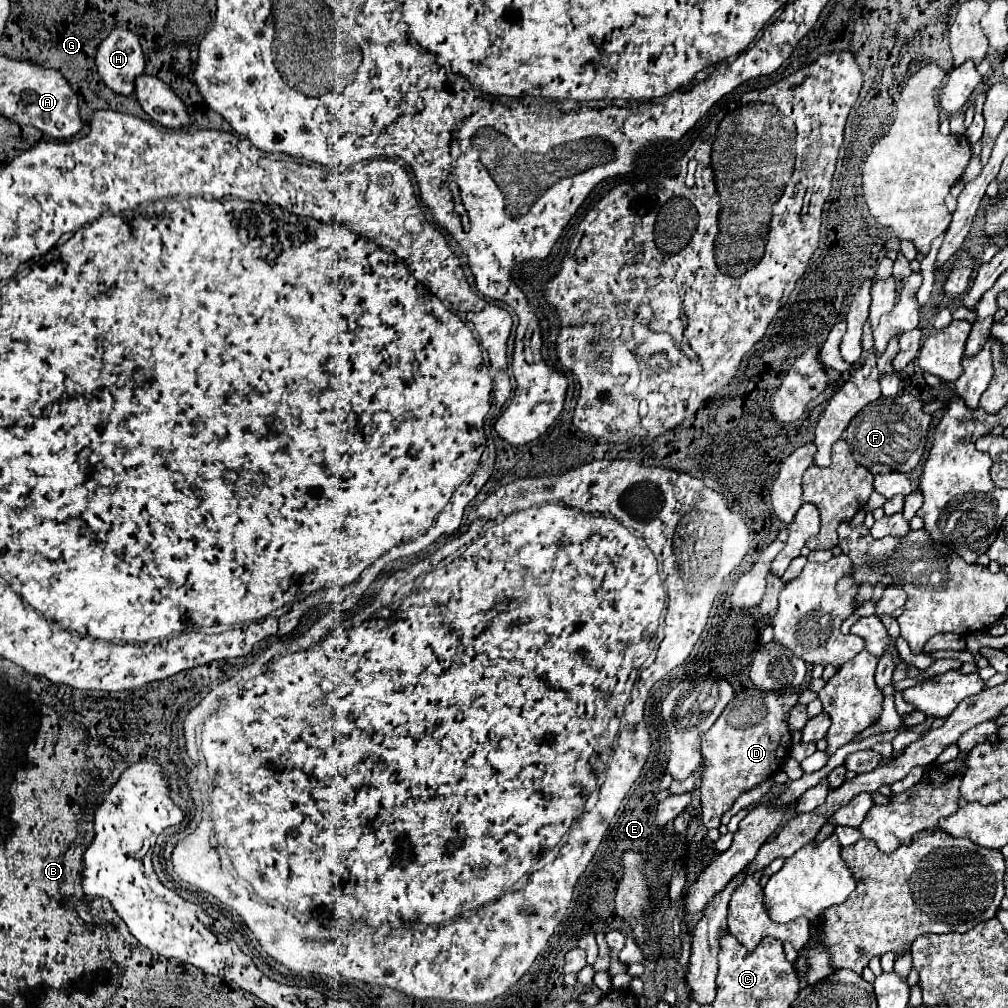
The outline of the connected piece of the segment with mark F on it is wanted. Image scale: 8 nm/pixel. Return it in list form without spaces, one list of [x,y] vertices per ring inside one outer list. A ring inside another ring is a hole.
[[[897,395],[897,397],[879,397],[877,401],[863,407],[843,431],[841,439],[849,445],[855,461],[877,473],[911,473],[923,459],[927,445],[927,431],[931,427],[933,415],[923,411],[923,399],[915,395]]]

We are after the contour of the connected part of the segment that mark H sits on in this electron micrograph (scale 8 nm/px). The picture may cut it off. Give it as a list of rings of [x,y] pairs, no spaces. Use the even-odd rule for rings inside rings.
[[[115,27],[97,47],[97,73],[117,95],[129,97],[135,91],[135,79],[143,75],[145,57],[139,37],[129,29]]]

